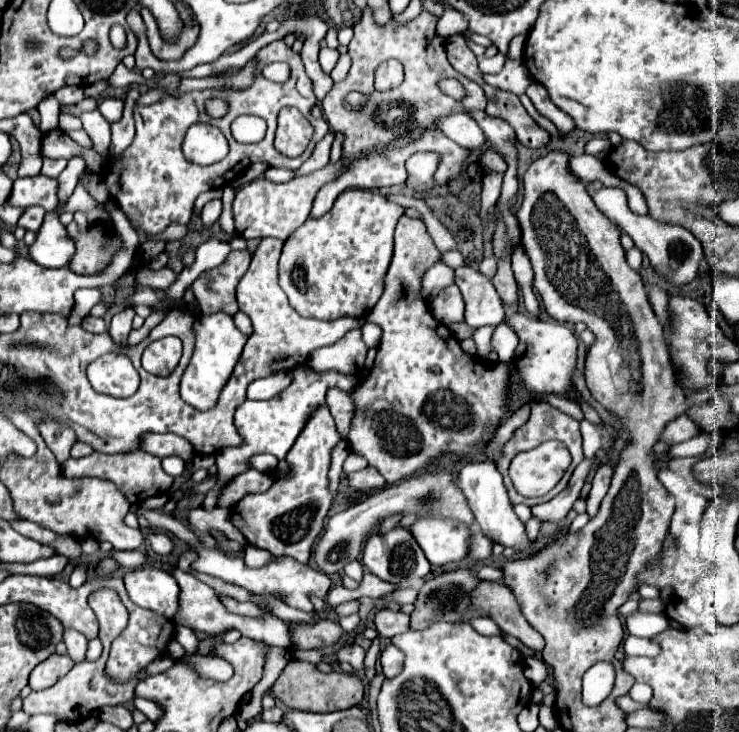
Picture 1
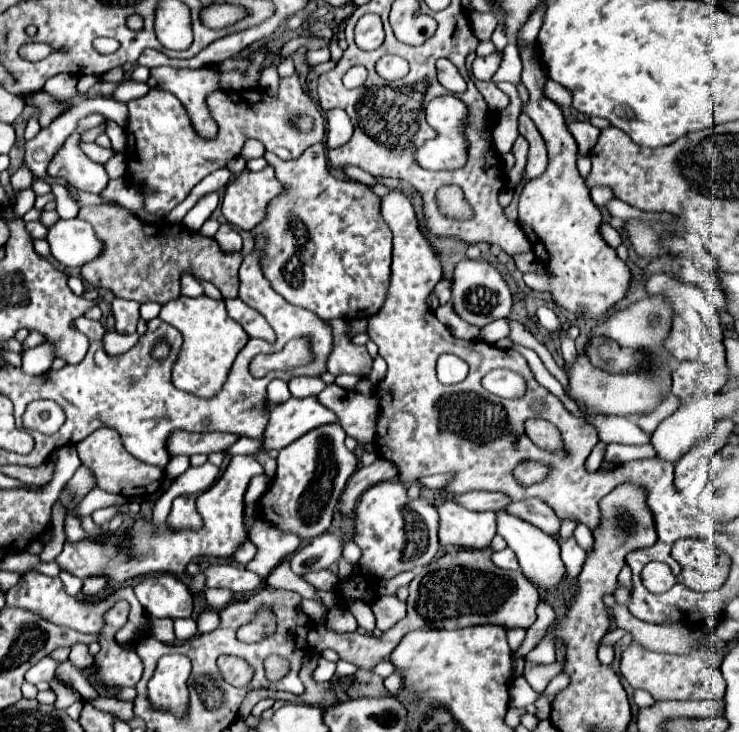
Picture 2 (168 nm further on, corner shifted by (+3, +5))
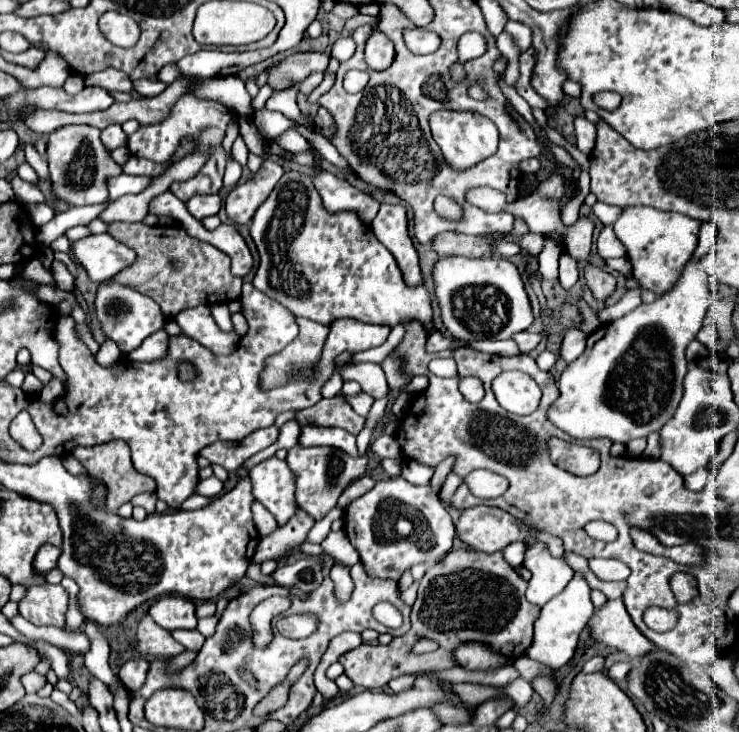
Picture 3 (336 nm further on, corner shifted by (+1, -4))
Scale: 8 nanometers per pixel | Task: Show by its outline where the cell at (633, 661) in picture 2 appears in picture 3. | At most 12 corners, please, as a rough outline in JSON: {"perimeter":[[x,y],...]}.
{"perimeter":[[617,662],[609,668],[613,680],[627,680],[631,664]]}

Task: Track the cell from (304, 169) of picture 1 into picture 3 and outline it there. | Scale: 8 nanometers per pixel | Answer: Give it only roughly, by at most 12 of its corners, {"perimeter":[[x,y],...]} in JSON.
{"perimeter":[[285,172],[253,286],[325,326],[433,322],[355,210]]}

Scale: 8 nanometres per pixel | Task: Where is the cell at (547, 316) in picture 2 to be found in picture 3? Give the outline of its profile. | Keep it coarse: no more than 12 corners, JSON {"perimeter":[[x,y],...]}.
{"perimeter":[[513,242],[497,244],[495,254],[511,258],[521,254],[521,248]]}

